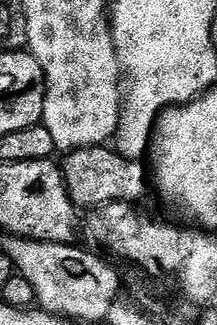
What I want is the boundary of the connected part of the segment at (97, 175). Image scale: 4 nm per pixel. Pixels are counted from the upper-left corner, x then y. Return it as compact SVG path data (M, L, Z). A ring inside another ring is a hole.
M108 145L67 152L62 159L62 170L72 202L80 209L95 209L114 201L139 204L140 198L150 191L150 175L145 164L139 159L123 159Z

